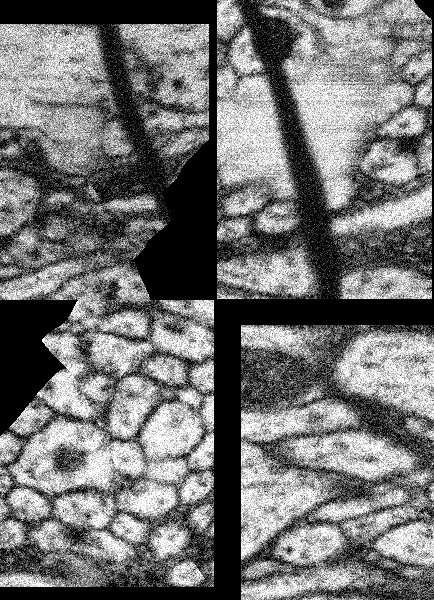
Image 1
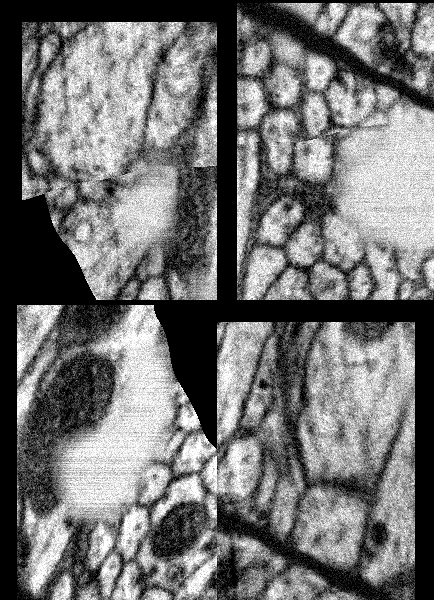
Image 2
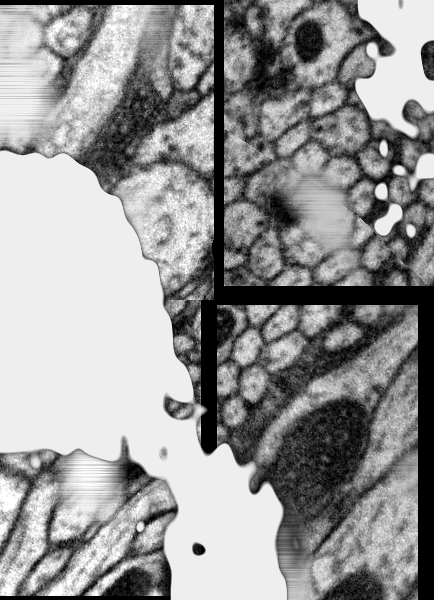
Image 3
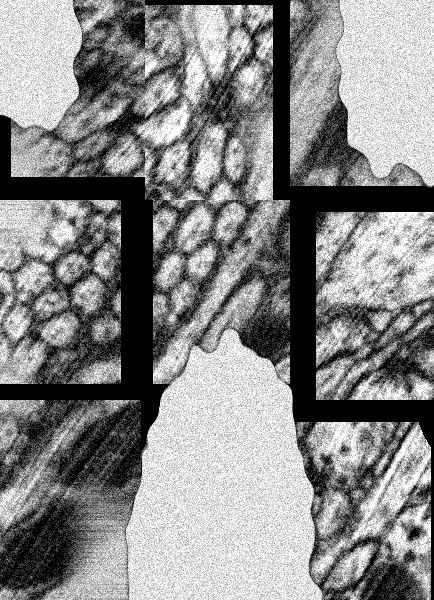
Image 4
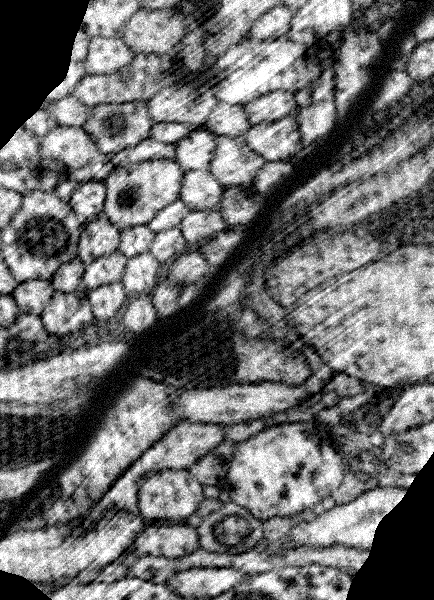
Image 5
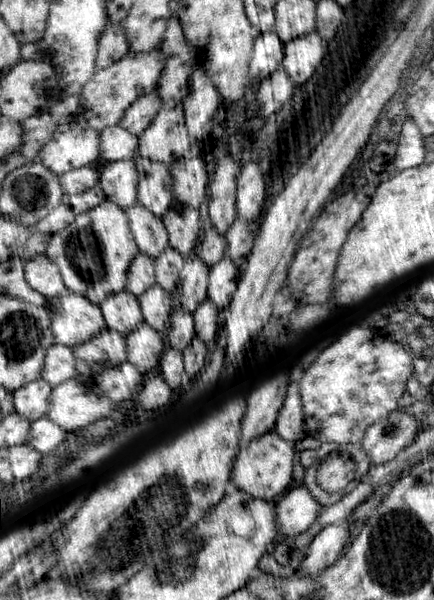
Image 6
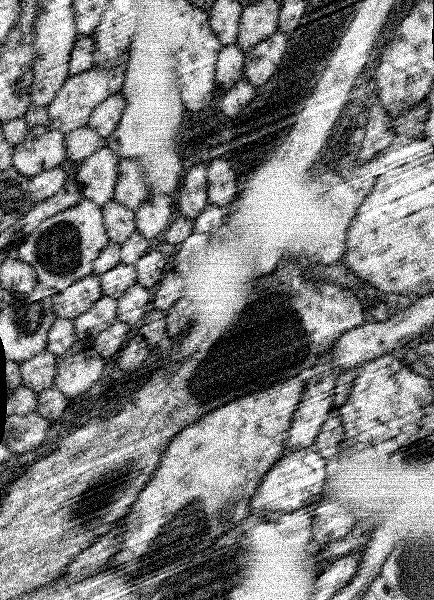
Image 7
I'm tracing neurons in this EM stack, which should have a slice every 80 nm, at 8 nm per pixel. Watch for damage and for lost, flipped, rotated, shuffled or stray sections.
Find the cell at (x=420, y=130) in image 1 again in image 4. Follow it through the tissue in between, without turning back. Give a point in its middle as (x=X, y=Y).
(x=242, y=44)

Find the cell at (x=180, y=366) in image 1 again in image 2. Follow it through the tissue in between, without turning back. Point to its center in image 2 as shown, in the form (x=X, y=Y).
(x=429, y=31)

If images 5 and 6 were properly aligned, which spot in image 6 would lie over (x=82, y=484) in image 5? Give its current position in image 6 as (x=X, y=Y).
(x=199, y=493)

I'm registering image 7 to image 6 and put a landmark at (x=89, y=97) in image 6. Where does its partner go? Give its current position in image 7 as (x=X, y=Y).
(x=66, y=96)

